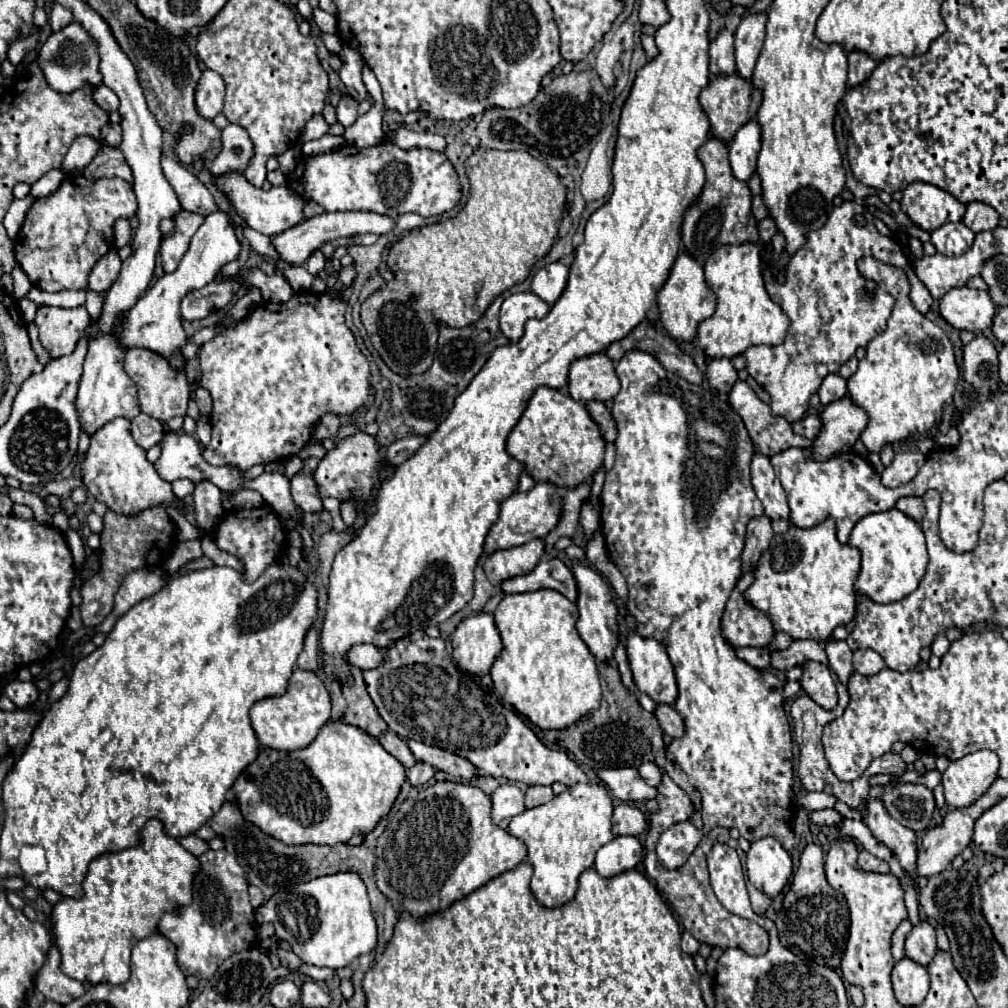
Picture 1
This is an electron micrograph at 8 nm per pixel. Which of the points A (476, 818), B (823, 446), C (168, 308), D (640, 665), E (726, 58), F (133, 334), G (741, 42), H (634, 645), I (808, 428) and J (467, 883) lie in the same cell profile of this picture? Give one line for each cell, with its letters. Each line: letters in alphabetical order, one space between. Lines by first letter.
A J
B
C F
D H
E
G
I

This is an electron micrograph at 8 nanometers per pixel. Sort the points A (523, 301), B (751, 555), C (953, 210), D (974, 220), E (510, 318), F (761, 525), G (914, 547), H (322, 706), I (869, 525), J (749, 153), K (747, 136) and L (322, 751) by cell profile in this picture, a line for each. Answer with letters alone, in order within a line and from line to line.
A E
B F
C
D
G I
H
J K
L

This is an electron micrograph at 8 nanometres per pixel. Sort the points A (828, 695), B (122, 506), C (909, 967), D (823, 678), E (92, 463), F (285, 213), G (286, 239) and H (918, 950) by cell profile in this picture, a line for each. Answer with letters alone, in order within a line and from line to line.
A D
B E
C
F
G
H

